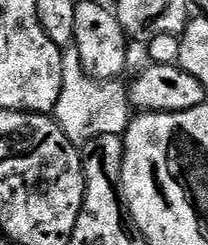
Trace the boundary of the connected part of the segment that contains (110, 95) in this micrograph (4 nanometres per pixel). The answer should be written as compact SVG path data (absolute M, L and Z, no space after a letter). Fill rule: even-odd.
M75 53L64 55L64 80L62 93L54 112L55 122L77 145L91 144L104 139L108 135L123 136L130 122L130 95L127 90L119 87L119 82L100 83L84 72L80 56Z

